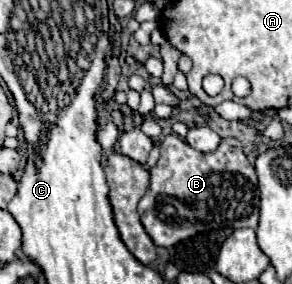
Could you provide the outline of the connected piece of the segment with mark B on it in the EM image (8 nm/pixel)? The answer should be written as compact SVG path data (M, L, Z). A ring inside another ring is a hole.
M173 134L165 140L161 140L161 158L159 158L157 166L159 168L149 170L151 184L139 202L141 222L157 246L171 248L177 242L191 238L195 232L207 232L207 230L219 230L219 228L257 228L257 222L259 222L257 176L255 176L253 164L249 164L247 156L243 154L243 146L239 140L225 138L221 142L221 146L217 148L217 152L203 154ZM177 202L179 202L179 206L183 206L185 216L179 216Z

